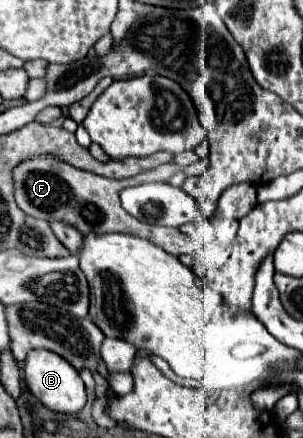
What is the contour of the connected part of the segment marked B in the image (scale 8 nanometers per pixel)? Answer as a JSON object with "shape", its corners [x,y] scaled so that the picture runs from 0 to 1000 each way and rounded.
{"shape":[[[112,799],[92,808],[79,826],[79,854],[92,890],[119,913],[132,913],[152,932],[191,941],[191,945],[257,945],[284,922],[284,886],[251,845],[211,826],[191,808],[172,808],[165,799]]]}

